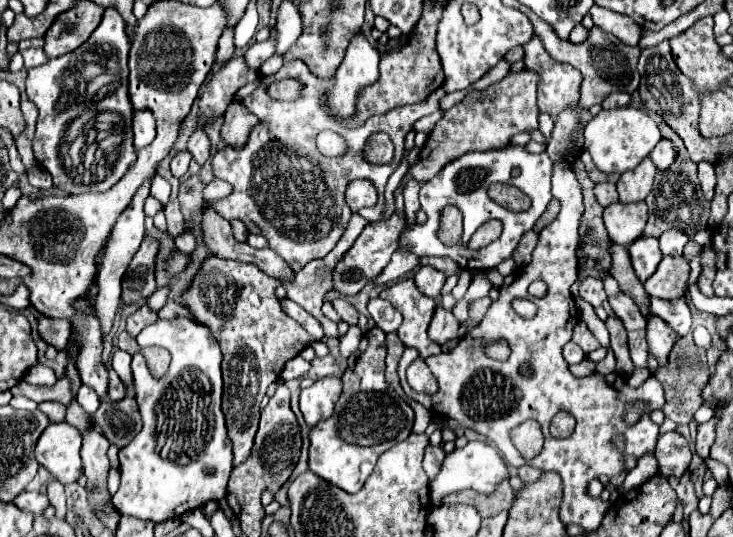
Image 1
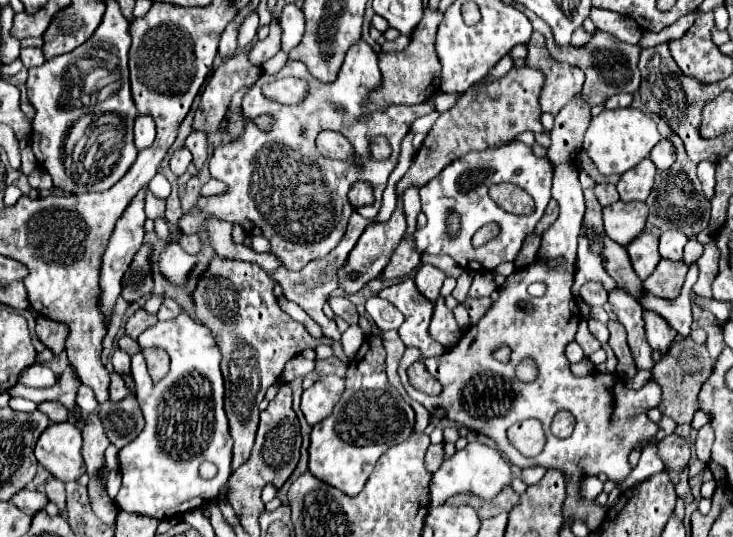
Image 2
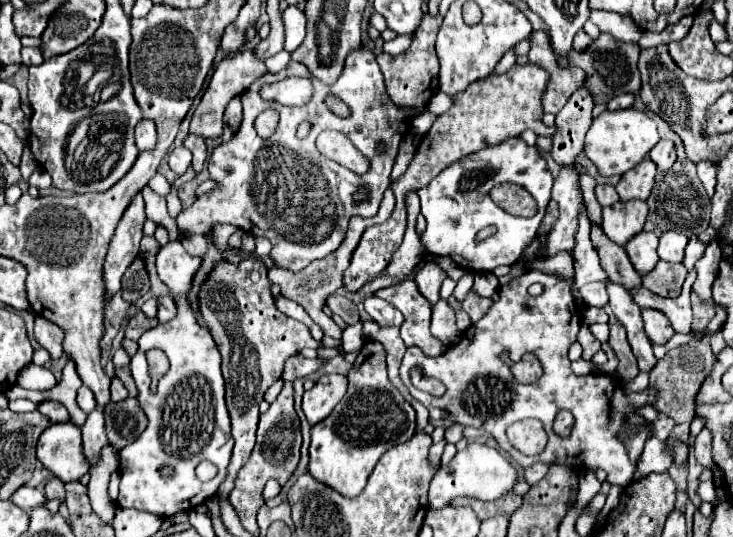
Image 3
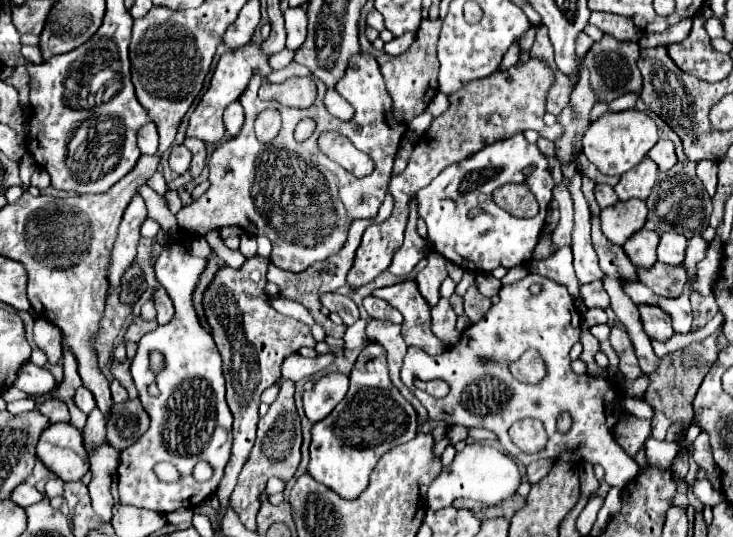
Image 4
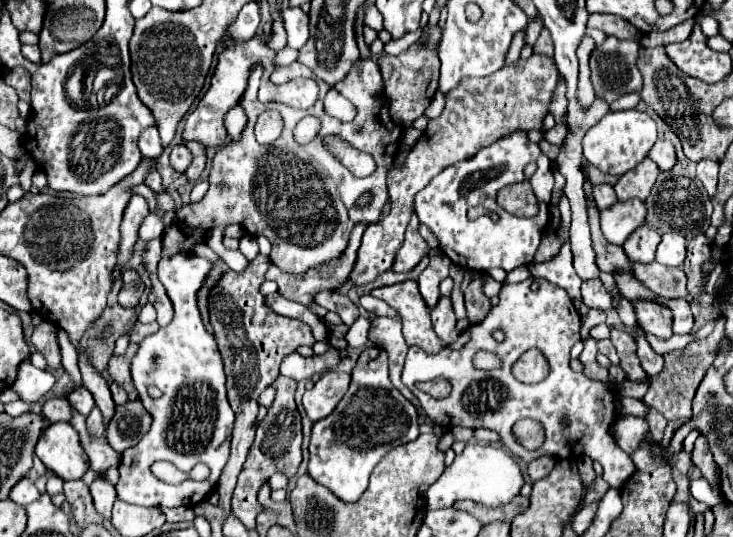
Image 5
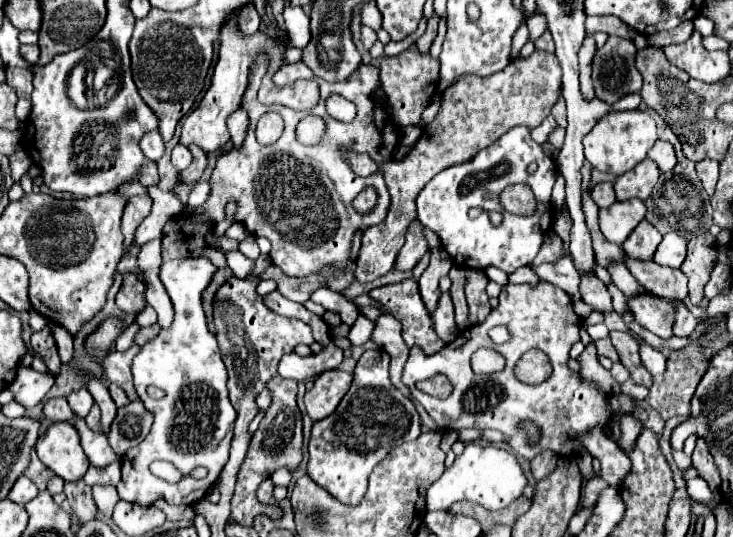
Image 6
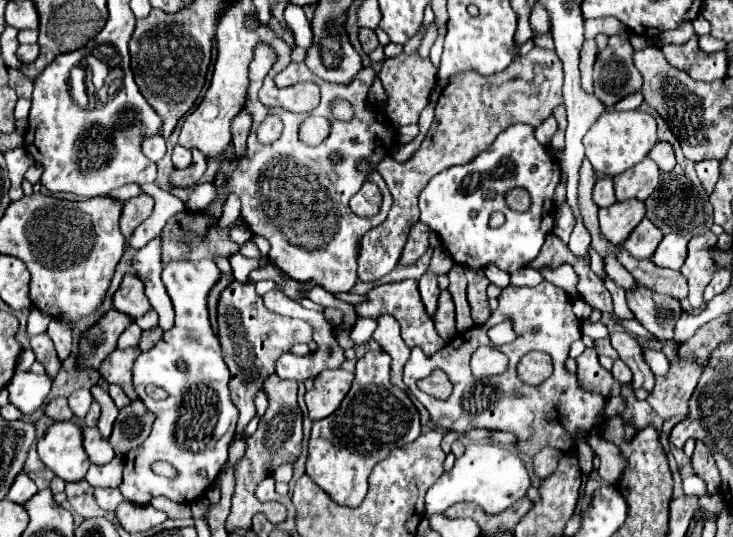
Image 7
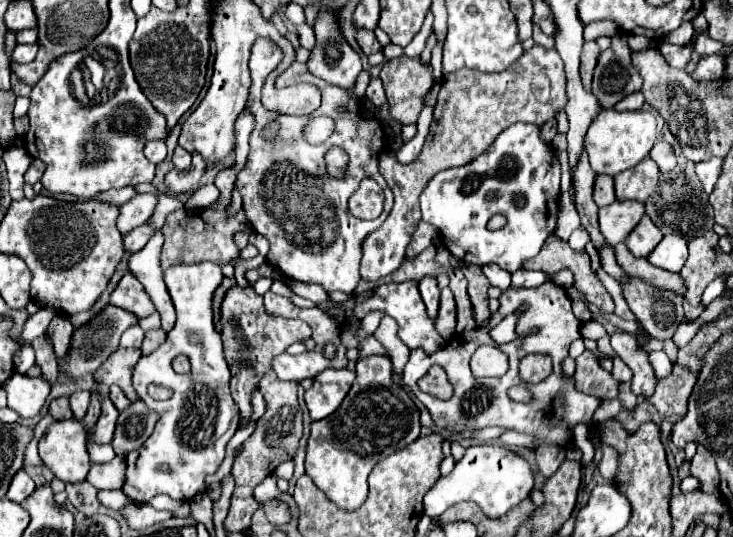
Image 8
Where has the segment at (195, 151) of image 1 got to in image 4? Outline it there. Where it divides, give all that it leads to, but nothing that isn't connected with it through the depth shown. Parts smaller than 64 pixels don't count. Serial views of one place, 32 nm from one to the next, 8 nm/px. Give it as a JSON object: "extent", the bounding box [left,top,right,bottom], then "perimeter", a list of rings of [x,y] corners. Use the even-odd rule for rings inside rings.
{"extent":[184,138,206,178],"perimeter":[[[186,138],[184,140],[184,146],[192,152],[192,164],[190,164],[190,172],[192,172],[192,176],[196,178],[200,172],[202,172],[202,168],[204,168],[204,164],[206,164],[206,144],[202,142],[202,140],[198,140],[198,138]]]}

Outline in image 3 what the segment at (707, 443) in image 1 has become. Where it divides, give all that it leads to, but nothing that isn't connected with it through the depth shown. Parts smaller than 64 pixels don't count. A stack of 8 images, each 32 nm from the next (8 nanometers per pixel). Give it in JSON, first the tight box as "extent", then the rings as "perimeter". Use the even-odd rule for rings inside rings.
{"extent":[694,428,714,468],"perimeter":[[[702,428],[702,432],[696,436],[694,440],[694,454],[696,454],[696,460],[706,466],[706,468],[714,468],[714,462],[712,462],[712,432],[708,428]]]}

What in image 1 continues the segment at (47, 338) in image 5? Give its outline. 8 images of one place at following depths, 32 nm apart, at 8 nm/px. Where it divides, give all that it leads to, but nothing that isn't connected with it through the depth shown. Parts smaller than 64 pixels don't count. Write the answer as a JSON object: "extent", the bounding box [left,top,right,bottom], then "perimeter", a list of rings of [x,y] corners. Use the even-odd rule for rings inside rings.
{"extent":[38,316,72,350],"perimeter":[[[40,316],[40,324],[38,324],[38,330],[40,330],[40,336],[56,346],[58,350],[64,350],[66,344],[68,344],[68,338],[70,338],[70,330],[72,330],[72,324],[68,324],[68,320],[64,318],[48,318],[48,316]]]}

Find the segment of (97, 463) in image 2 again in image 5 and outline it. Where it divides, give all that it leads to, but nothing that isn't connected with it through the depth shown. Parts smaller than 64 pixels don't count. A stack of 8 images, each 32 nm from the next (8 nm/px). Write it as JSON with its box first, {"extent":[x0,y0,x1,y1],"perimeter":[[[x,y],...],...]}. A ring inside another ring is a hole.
{"extent":[86,408,106,438],"perimeter":[[[94,408],[94,410],[88,414],[86,428],[88,428],[88,434],[90,434],[92,438],[102,438],[102,436],[106,436],[106,424],[104,424],[102,412],[100,412],[98,408]]]}

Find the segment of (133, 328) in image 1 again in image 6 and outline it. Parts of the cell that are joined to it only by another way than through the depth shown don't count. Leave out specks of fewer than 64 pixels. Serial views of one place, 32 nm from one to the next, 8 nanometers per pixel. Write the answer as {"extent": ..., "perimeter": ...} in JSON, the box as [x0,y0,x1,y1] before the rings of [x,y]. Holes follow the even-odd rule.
{"extent":[134,324,158,346],"perimeter":[[[154,324],[154,326],[142,326],[142,328],[136,332],[134,342],[136,342],[138,346],[142,346],[142,344],[144,344],[144,340],[148,340],[148,338],[156,336],[156,332],[158,332],[158,324]]]}

